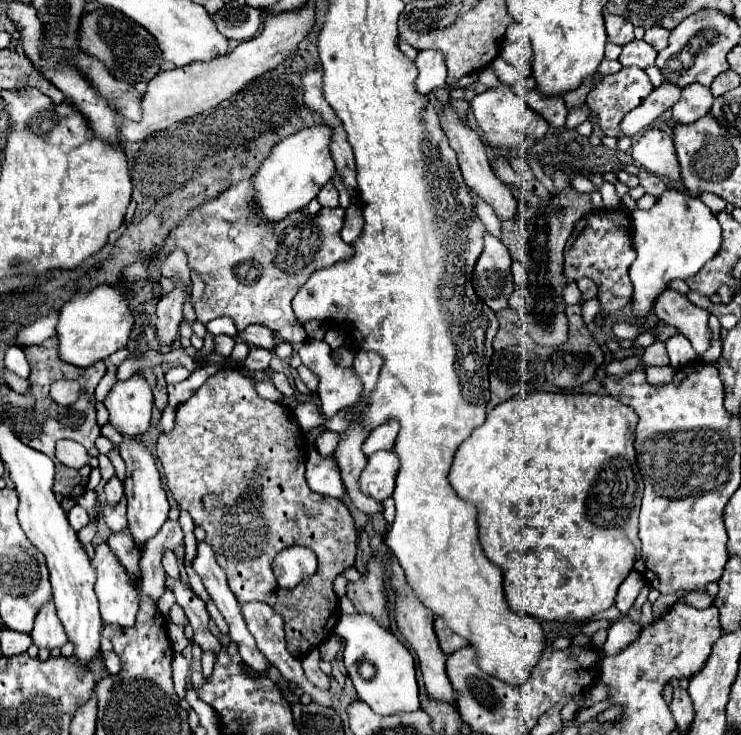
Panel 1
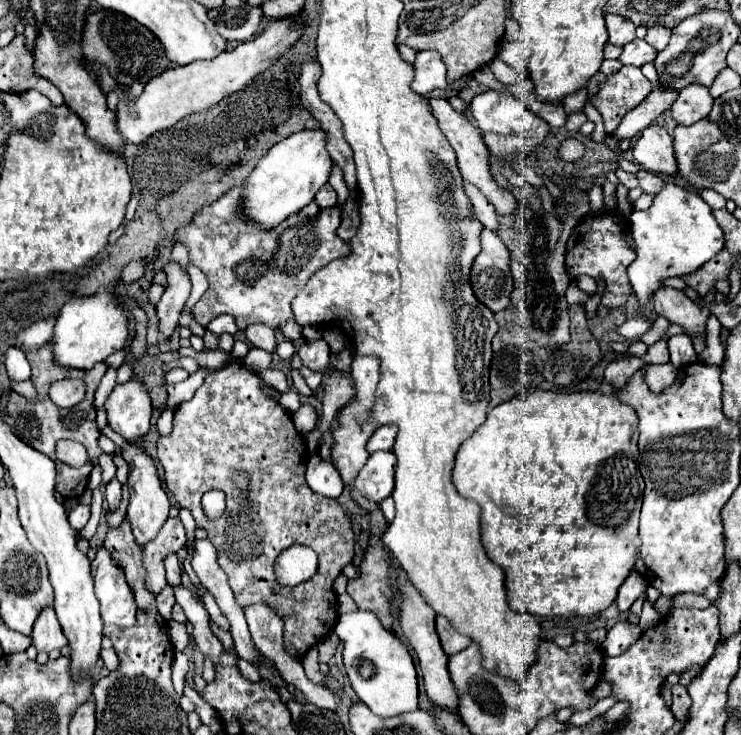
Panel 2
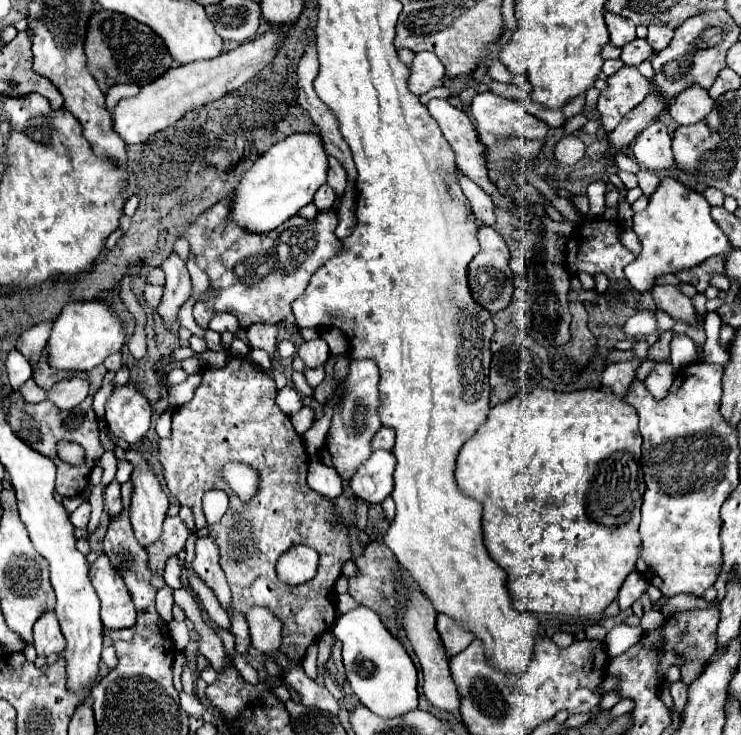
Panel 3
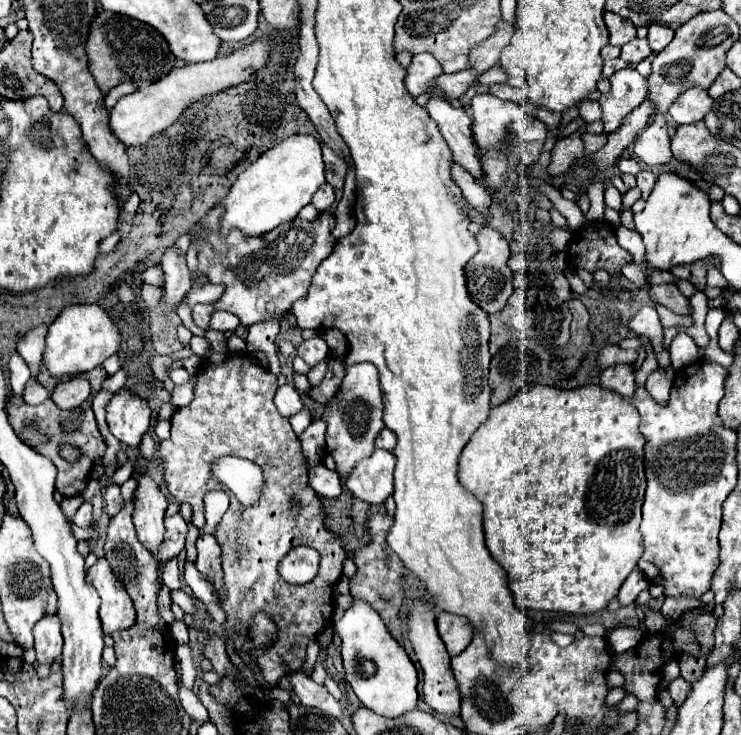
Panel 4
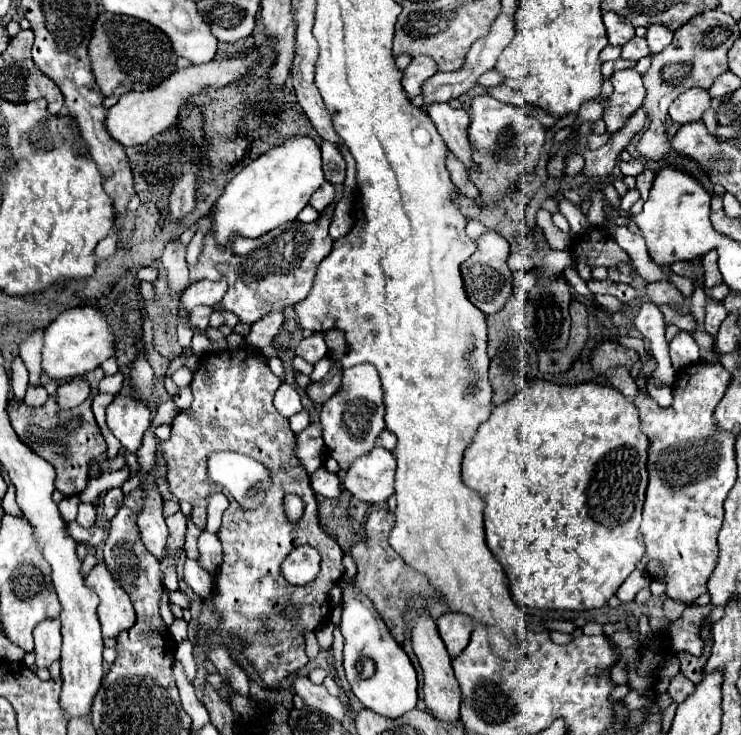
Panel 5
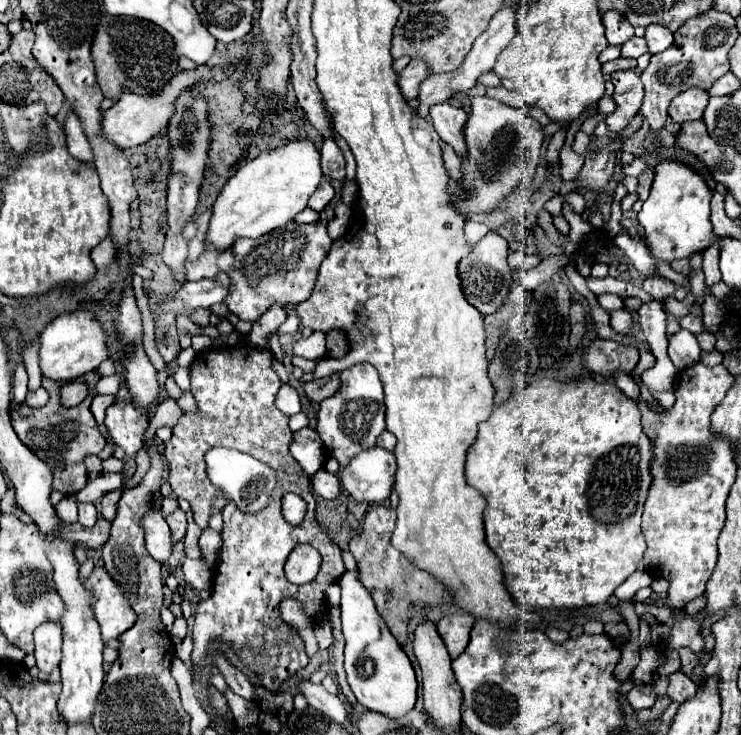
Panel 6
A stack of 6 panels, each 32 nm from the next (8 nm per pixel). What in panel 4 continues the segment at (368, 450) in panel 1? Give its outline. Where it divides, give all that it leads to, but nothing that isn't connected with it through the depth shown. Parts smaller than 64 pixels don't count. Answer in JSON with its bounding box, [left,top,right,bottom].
[376,428,396,450]

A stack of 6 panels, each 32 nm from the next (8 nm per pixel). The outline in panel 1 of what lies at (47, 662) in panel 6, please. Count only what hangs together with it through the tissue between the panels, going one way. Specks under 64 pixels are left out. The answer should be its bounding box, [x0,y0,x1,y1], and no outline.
[30,602,68,650]

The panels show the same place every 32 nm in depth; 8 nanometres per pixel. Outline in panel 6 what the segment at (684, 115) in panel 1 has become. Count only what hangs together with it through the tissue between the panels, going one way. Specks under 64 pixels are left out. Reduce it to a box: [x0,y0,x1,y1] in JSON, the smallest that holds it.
[668,88,710,124]

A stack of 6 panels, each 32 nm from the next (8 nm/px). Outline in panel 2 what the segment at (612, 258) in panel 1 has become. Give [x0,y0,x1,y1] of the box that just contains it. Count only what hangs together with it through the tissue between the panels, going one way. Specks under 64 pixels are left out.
[566,214,636,308]

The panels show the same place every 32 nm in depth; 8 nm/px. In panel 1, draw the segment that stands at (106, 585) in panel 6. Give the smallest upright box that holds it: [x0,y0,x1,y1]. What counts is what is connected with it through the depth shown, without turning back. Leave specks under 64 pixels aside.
[92,542,138,626]

